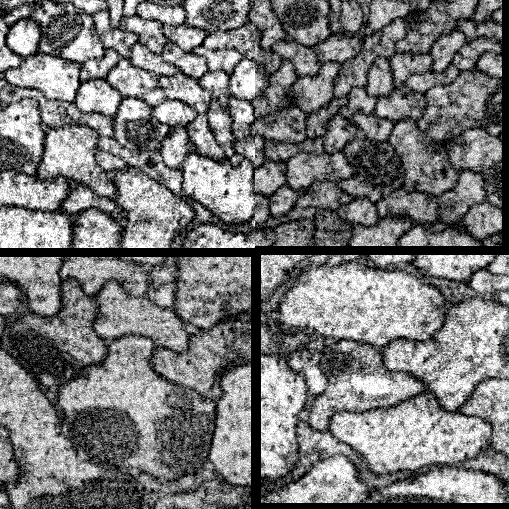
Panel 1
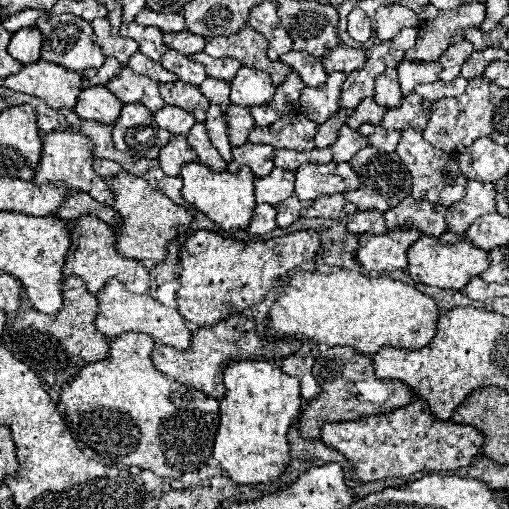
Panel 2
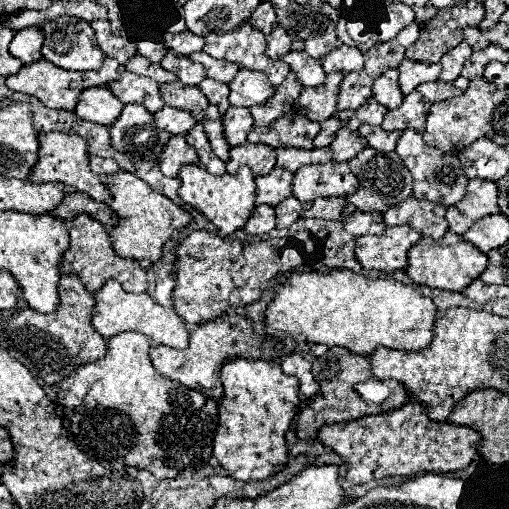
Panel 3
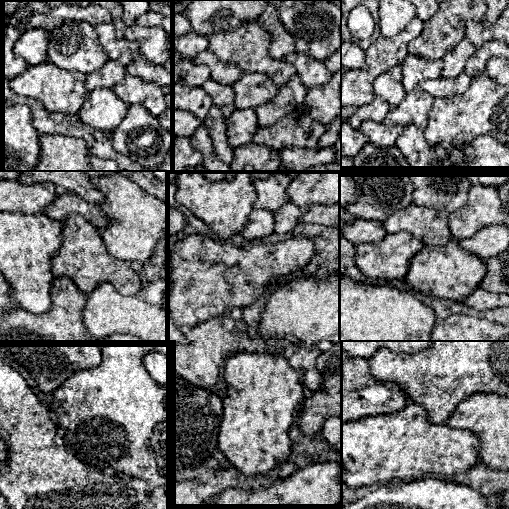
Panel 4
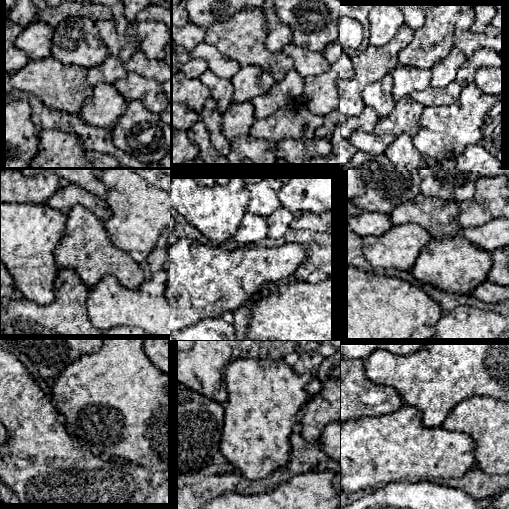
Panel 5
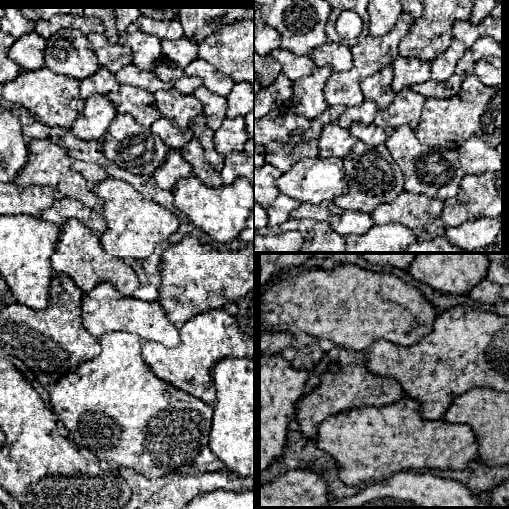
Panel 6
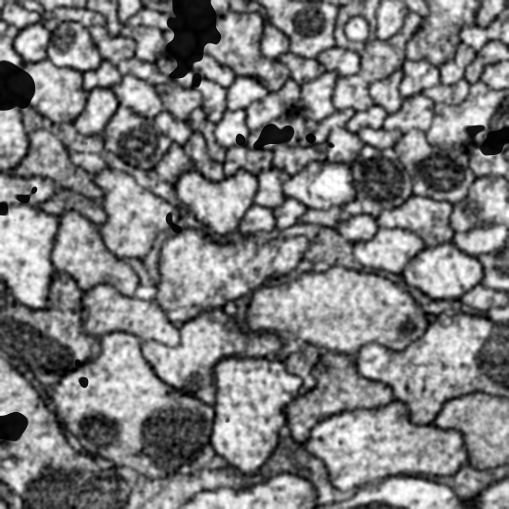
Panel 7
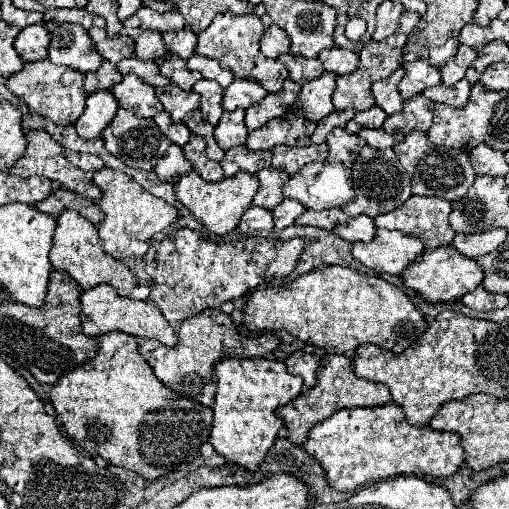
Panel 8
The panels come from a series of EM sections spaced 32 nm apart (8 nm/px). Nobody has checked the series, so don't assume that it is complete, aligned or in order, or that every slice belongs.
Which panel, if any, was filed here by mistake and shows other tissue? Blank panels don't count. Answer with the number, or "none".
none

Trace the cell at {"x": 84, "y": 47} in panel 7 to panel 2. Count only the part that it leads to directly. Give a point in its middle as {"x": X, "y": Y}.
{"x": 68, "y": 42}

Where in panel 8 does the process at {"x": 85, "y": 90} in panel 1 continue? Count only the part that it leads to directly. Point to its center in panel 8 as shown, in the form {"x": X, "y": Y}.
{"x": 102, "y": 107}

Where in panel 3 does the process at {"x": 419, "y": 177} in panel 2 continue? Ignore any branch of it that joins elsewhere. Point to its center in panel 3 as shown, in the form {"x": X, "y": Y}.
{"x": 437, "y": 176}

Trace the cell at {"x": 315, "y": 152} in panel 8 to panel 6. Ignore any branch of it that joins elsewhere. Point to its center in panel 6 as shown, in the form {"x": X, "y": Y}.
{"x": 284, "y": 155}

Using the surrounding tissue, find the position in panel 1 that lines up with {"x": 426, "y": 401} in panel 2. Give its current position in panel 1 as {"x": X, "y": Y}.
{"x": 432, "y": 394}

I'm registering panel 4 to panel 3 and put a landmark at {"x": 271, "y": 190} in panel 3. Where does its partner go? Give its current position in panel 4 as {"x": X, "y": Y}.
{"x": 270, "y": 194}

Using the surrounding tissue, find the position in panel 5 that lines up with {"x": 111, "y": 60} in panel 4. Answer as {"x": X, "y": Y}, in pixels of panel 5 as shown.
{"x": 113, "y": 55}

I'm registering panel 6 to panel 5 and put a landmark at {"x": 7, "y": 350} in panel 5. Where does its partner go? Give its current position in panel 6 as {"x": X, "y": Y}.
{"x": 7, "y": 357}

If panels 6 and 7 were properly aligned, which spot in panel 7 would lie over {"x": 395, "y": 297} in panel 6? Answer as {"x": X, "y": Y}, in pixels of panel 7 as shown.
{"x": 389, "y": 301}

